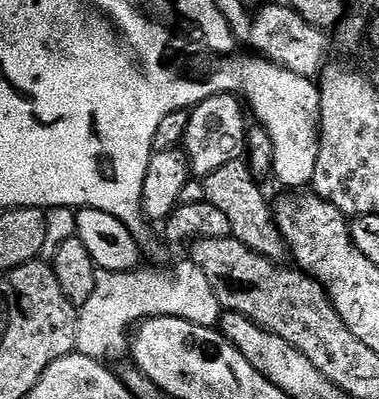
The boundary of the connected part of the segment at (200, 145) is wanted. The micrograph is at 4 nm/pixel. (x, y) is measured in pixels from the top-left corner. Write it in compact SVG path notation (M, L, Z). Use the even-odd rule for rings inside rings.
M235 93L214 95L190 108L189 129L185 129L181 147L191 163L192 176L205 177L214 170L221 169L221 165L229 165L229 161L244 158L249 130L247 119L249 120L248 112L240 96Z

